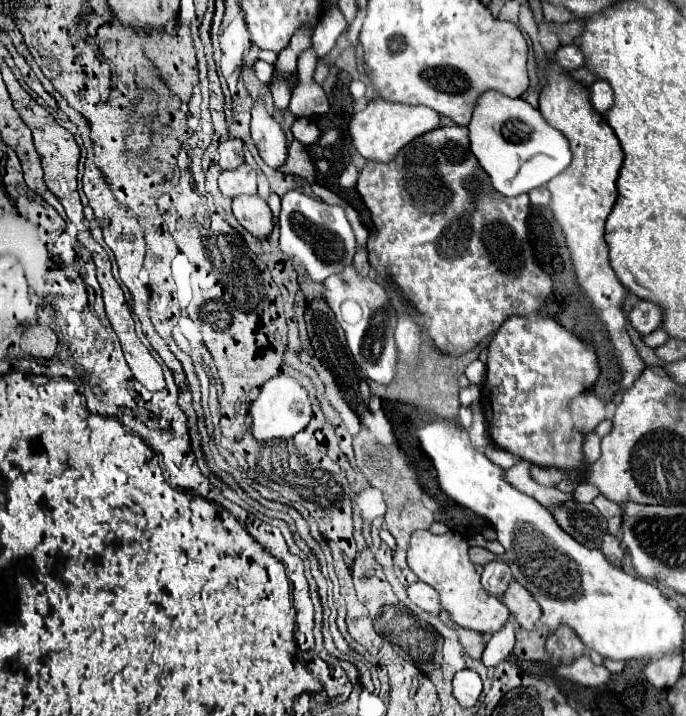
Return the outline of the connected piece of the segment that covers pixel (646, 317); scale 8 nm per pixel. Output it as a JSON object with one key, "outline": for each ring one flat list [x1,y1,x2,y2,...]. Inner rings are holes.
{"outline":[[639,300,639,302,633,306,633,310,629,312,631,324,633,324,633,326,637,328,637,332,641,332,643,336,655,332,657,328,661,328,661,324,663,324,661,316,663,316,661,306,655,304,655,302,649,302,649,300]]}

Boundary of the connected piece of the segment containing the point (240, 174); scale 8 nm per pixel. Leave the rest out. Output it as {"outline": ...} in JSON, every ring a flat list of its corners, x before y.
{"outline":[[243,162,235,170,221,172,219,190,223,194,229,194,231,198,235,198,239,194,253,194,253,192,257,192,257,172,247,162]]}

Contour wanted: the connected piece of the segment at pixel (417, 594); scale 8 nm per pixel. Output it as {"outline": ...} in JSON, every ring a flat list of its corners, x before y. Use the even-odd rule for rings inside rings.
{"outline":[[415,582,407,588,409,600,413,604,417,604,421,610,425,612,433,612,438,617,441,612,441,602,439,602,439,594,425,582]]}

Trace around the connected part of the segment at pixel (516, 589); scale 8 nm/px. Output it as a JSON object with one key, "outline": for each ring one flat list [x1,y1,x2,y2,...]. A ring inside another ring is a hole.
{"outline":[[519,582,509,584,509,588,503,596,503,604,509,608,509,612,519,622,521,628,531,630,537,626,537,622,541,618,541,606]]}

